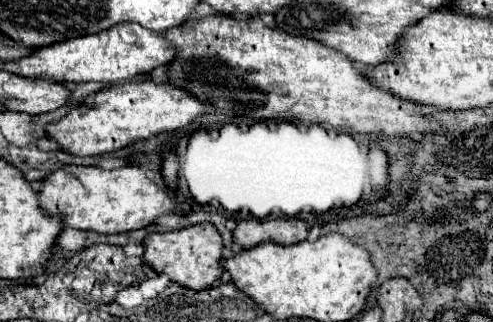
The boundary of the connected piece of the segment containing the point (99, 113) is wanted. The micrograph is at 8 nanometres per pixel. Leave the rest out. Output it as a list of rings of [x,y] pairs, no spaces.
[[[139,81],[139,83],[123,83],[101,89],[91,95],[85,105],[67,113],[59,123],[47,125],[49,137],[59,141],[61,149],[73,155],[105,155],[111,151],[119,151],[131,143],[141,139],[149,139],[163,131],[173,133],[191,125],[197,117],[211,111],[213,105],[193,97],[189,91],[163,81]]]

